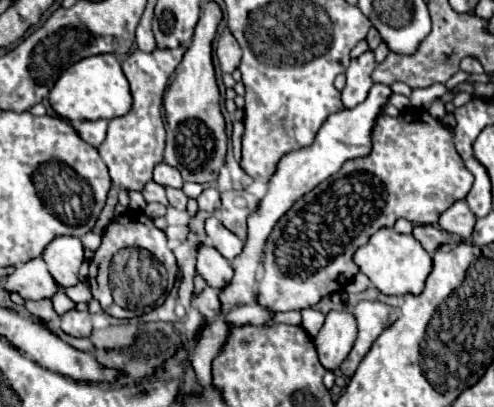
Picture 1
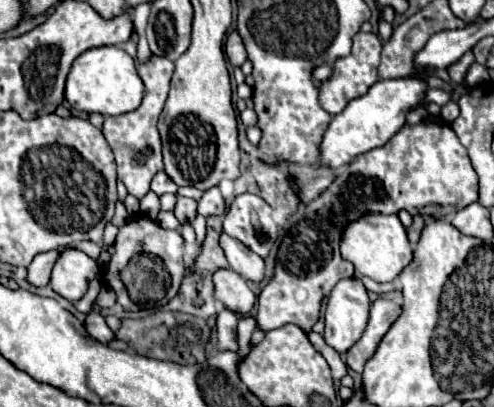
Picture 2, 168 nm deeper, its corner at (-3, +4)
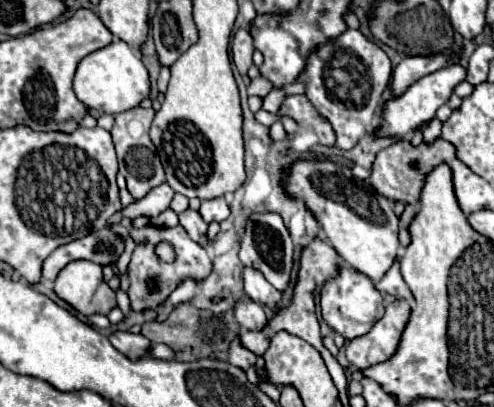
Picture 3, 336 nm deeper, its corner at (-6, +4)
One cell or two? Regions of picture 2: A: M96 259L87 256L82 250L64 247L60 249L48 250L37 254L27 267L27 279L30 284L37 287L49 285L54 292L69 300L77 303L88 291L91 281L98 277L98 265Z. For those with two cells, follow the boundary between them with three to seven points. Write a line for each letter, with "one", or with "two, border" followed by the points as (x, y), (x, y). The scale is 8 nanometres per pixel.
A: two, border (62, 248), (52, 267), (48, 284)

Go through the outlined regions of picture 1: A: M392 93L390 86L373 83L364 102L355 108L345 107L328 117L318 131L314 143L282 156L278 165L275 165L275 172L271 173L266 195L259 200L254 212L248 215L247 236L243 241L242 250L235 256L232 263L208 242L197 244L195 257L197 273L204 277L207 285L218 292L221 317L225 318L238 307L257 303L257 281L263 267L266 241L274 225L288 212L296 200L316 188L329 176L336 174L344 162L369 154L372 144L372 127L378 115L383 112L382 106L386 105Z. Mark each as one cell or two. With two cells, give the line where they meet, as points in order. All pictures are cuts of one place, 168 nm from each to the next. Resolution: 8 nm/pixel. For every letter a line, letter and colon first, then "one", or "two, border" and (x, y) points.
A: two, border (231, 263), (233, 272), (231, 278), (216, 290)

